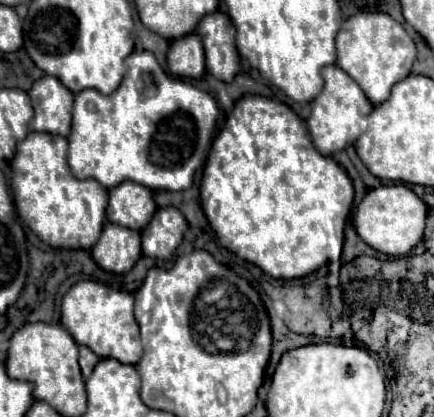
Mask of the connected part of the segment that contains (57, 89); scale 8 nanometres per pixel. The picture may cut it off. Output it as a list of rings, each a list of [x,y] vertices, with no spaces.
[[[43,75],[33,83],[29,97],[35,109],[29,129],[67,137],[71,131],[73,93],[57,77]]]

